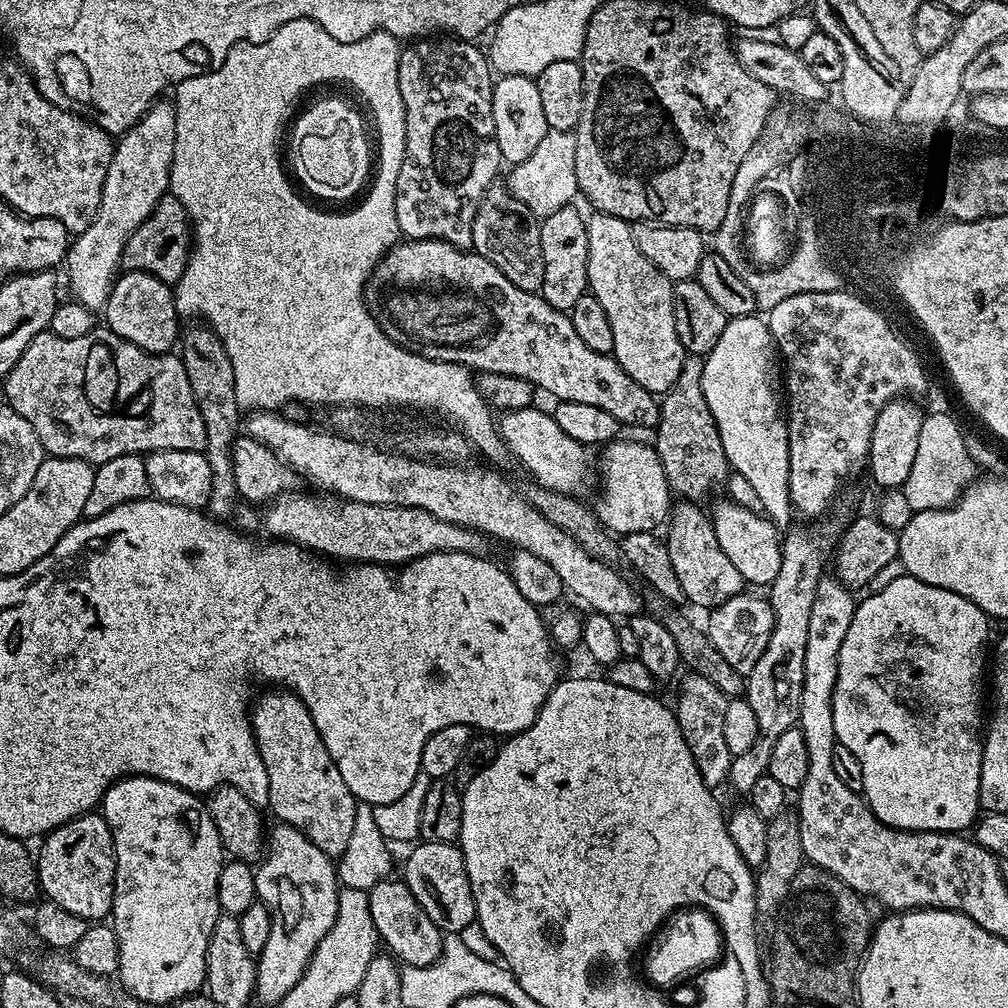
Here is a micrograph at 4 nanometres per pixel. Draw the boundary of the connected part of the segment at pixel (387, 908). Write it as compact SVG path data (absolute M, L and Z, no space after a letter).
M387 878L367 891L370 902L370 918L376 927L377 937L382 941L389 953L401 965L409 968L425 968L440 956L444 945L445 933L439 926L430 922L430 918L422 910L422 906L414 898L403 879Z

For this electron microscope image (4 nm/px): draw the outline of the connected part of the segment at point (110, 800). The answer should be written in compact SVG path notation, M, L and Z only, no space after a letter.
M125 776L124 779L117 780L115 784L110 785L102 801L102 815L110 826L116 855L116 881L112 895L110 923L118 938L118 980L124 991L130 993L144 1006L148 1004L172 1006L182 997L199 993L205 987L206 950L210 946L210 934L214 930L214 922L218 922L222 914L218 902L218 874L222 874L224 869L226 853L205 801L201 797L199 800L192 792L195 791L165 780L155 780L153 776Z

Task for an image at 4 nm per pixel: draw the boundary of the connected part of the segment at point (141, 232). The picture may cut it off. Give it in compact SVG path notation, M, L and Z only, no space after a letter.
M169 194L160 199L150 218L146 218L146 222L142 222L138 230L134 230L130 242L126 242L122 264L125 269L149 272L163 284L175 286L178 278L182 278L182 270L186 270L193 243L192 221L188 219L182 202Z

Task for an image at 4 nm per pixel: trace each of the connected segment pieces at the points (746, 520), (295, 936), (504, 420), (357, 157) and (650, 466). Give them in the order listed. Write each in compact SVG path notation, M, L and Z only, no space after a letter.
M730 498L723 499L718 501L716 509L710 512L710 519L720 537L722 550L726 550L726 558L730 558L734 570L742 574L745 585L772 585L774 578L778 578L778 570L782 567L781 529L760 512L746 510L746 506L736 504Z
M277 823L276 829L271 829L270 839L266 844L266 851L255 869L256 894L265 906L272 912L270 918L270 938L266 946L258 953L256 960L256 989L255 999L264 1004L279 1005L290 989L302 978L318 942L326 938L330 926L336 921L336 914L340 909L341 885L337 879L337 865L333 857L322 854L306 834L294 830L289 824Z
M539 406L505 412L499 417L498 431L506 446L516 457L517 465L529 472L531 479L558 494L583 497L598 484L598 468L592 465L592 456L585 445L574 442L554 422L551 411L543 412Z
M324 98L297 118L290 134L290 158L293 175L298 176L310 193L324 200L340 202L358 193L367 178L369 181L374 152L370 150L368 134L359 112L340 98Z
M617 438L603 449L602 488L604 484L604 497L597 504L594 504L596 517L609 532L619 534L621 537L626 537L632 532L656 532L659 529L659 524L661 523L661 527L670 516L668 479L662 470L662 462L658 458L656 449L651 443L639 444L636 440L624 439Z

